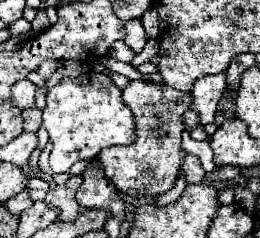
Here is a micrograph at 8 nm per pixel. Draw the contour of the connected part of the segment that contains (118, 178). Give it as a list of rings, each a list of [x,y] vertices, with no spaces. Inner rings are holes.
[[[132,80],[124,90],[122,98],[134,114],[136,122],[136,140],[130,146],[104,148],[98,160],[106,178],[124,194],[130,196],[154,196],[168,192],[182,164],[182,148],[180,136],[184,132],[184,112],[190,108],[192,96],[190,92],[176,92],[176,88],[168,88],[168,84],[160,82],[144,82]]]

